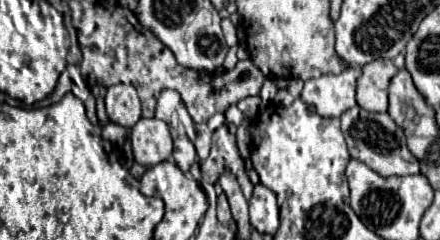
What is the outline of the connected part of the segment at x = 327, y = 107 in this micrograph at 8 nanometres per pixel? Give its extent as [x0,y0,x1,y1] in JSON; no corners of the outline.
[301,67,359,117]

